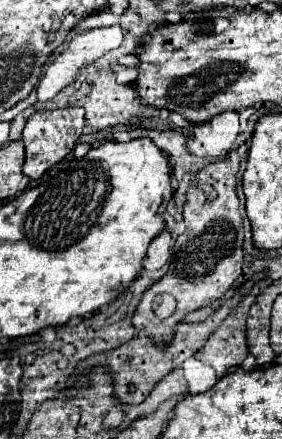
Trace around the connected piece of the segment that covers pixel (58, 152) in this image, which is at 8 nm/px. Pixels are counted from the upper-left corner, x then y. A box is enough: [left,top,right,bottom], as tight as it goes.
[23,108,85,180]

